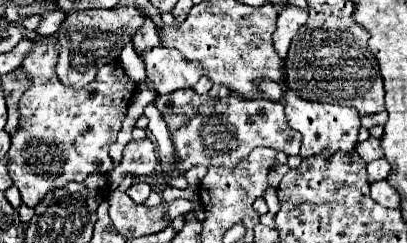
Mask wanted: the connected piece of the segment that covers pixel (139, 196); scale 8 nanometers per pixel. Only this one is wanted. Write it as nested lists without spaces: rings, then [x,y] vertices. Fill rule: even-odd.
[[[136,181],[136,183],[134,183],[126,193],[130,195],[132,201],[136,201],[136,203],[144,203],[144,201],[148,199],[150,191],[152,191],[150,183],[146,183],[146,181]]]

